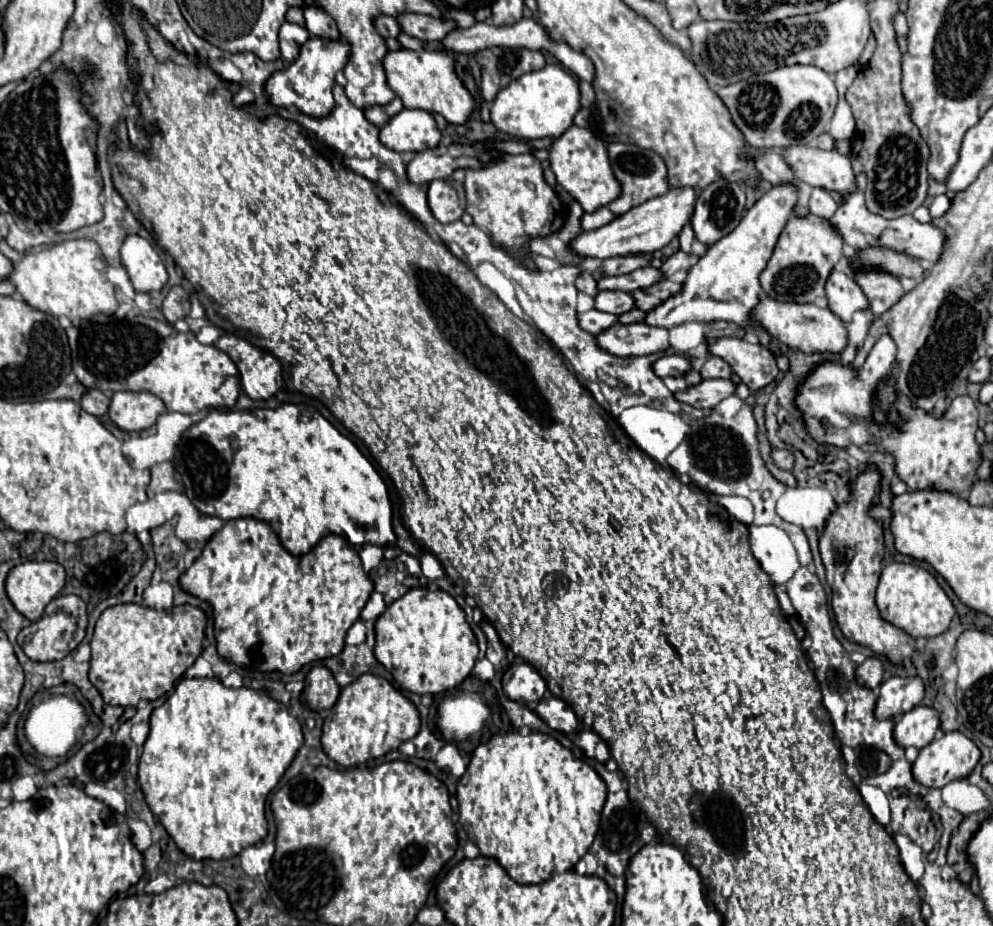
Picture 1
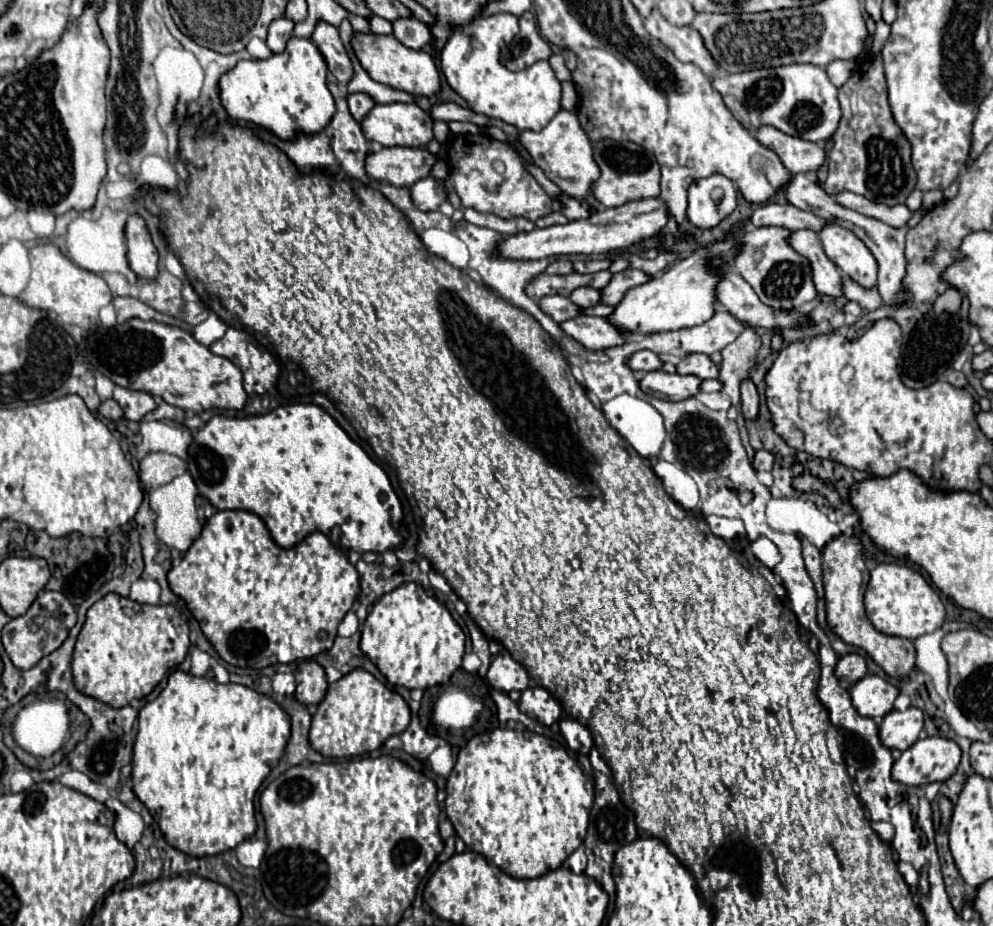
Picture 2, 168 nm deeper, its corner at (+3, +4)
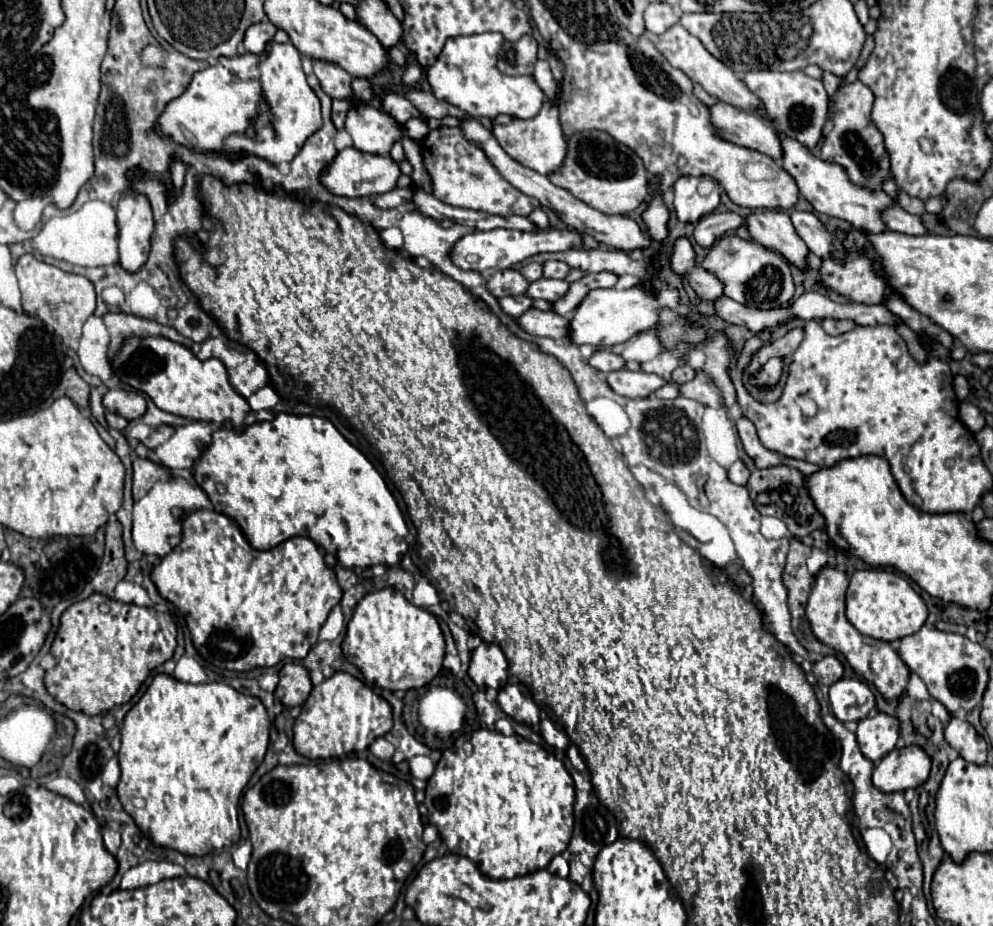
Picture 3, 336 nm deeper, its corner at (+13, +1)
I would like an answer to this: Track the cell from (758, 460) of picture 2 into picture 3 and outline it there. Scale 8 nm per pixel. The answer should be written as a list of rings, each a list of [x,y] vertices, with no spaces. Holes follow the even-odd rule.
[[[739,459],[739,461],[735,461],[731,467],[729,467],[729,479],[733,481],[733,483],[737,483],[737,485],[747,485],[747,481],[749,481],[749,469],[745,467],[745,463]]]

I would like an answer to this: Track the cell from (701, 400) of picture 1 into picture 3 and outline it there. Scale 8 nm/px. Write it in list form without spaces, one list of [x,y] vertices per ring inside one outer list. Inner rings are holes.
[[[613,371],[607,375],[607,383],[611,389],[623,397],[631,399],[647,399],[651,397],[657,389],[661,389],[667,381],[653,375],[653,373],[641,373],[641,371]]]

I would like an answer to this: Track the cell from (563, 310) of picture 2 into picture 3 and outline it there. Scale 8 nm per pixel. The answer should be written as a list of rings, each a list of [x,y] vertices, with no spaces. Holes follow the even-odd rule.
[[[521,295],[521,297],[501,297],[499,303],[501,303],[503,311],[507,315],[513,315],[513,317],[521,317],[521,313],[525,313],[527,309],[533,307],[533,299],[525,297],[525,295]]]

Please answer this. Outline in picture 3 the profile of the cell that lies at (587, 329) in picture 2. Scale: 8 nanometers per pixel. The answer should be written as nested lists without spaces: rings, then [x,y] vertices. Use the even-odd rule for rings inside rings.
[[[529,309],[517,321],[527,333],[549,337],[555,341],[565,341],[565,333],[569,333],[569,319],[561,317],[557,313],[545,313],[539,309]]]

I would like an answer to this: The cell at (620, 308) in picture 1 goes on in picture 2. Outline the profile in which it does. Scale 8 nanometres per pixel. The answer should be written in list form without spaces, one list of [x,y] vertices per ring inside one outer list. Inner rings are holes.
[[[575,288],[571,294],[569,294],[569,300],[577,306],[593,306],[593,304],[599,304],[599,290],[591,290],[591,288]]]

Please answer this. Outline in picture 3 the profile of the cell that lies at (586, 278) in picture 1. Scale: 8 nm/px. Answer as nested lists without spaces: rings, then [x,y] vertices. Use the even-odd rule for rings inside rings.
[[[527,263],[527,265],[521,267],[519,271],[525,275],[527,281],[537,281],[537,279],[543,277],[543,273],[541,273],[541,263]]]

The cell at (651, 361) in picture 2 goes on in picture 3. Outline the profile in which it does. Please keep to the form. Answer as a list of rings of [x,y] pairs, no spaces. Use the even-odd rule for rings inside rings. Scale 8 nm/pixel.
[[[597,351],[591,355],[589,363],[603,371],[603,373],[611,373],[611,371],[619,371],[619,369],[625,369],[625,359],[621,355],[615,355],[611,351]]]

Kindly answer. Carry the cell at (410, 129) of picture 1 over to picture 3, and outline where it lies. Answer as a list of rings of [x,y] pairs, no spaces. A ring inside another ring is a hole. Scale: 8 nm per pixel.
[[[353,105],[345,119],[345,131],[353,139],[353,147],[365,153],[377,153],[377,155],[389,155],[391,147],[405,137],[405,125],[397,123],[389,113],[369,107],[369,105]]]

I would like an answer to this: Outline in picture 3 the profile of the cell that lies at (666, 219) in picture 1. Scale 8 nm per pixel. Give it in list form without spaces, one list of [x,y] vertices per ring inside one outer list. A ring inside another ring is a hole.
[[[493,229],[493,231],[473,231],[457,241],[453,249],[453,263],[461,269],[473,269],[473,271],[485,271],[489,267],[509,269],[517,263],[521,263],[527,257],[533,257],[537,253],[557,253],[557,251],[569,251],[569,249],[581,249],[583,235],[575,229],[535,229],[529,233],[515,231],[515,229]]]

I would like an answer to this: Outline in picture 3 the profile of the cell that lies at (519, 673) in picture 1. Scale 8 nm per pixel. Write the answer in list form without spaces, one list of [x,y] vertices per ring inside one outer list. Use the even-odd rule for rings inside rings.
[[[481,643],[471,655],[469,675],[479,687],[501,689],[509,681],[509,663],[495,643]]]

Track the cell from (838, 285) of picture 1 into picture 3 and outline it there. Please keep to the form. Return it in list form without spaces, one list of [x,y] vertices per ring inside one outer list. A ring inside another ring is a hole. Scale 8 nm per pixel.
[[[767,211],[749,215],[747,225],[751,237],[759,241],[763,247],[781,253],[799,271],[809,267],[807,261],[809,249],[805,241],[797,237],[797,231],[793,229],[793,223],[789,221],[789,215],[785,211]]]

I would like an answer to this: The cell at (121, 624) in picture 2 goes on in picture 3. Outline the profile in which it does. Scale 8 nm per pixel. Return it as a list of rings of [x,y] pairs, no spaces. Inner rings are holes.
[[[93,593],[61,615],[61,627],[51,647],[59,663],[45,673],[47,691],[65,707],[99,715],[131,701],[149,673],[173,657],[177,629],[169,615],[127,605]],[[171,631],[171,633],[167,633]]]

